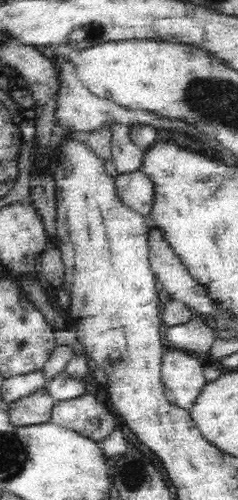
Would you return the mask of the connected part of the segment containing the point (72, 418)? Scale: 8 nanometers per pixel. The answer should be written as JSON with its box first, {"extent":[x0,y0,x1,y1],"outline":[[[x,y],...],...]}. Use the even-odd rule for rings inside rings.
{"extent":[51,393,116,442],"outline":[[[86,393],[73,401],[57,402],[51,419],[58,426],[72,429],[95,442],[103,442],[116,428],[114,416],[106,405],[92,393]]]}

